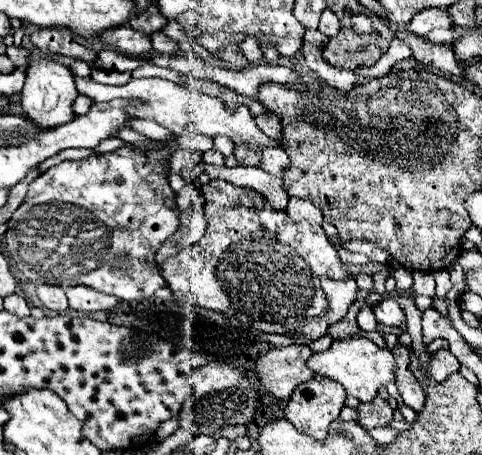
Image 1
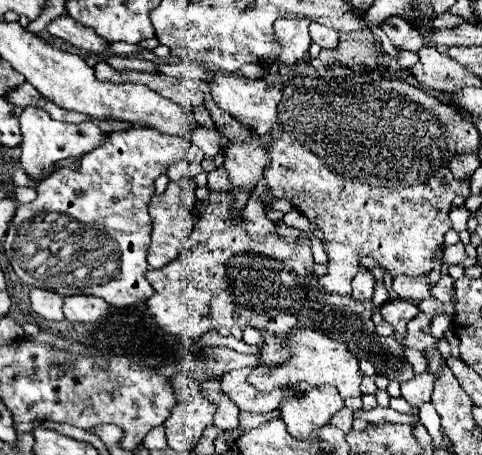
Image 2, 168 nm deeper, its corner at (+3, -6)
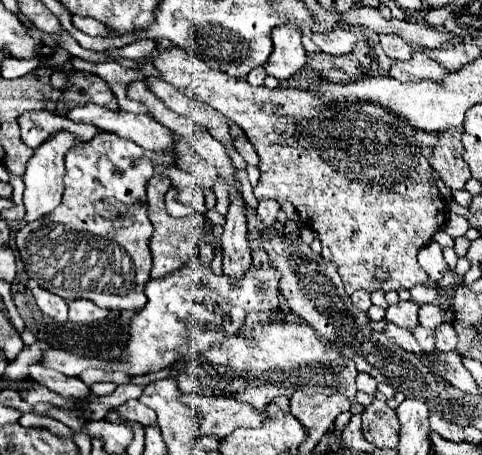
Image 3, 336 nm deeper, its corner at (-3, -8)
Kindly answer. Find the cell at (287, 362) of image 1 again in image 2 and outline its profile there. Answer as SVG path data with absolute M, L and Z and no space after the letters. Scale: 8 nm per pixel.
M238 368L232 372L226 372L222 376L222 386L220 390L240 408L240 410L248 410L254 414L266 414L272 412L276 408L280 408L280 402L284 400L284 394L288 394L288 388L276 388L268 394L262 394L258 390L252 388L252 384L248 382L252 368Z

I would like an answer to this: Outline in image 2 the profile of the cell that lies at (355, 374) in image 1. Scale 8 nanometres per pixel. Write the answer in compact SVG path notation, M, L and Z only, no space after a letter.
M296 330L292 334L288 334L288 342L290 342L290 348L294 352L294 356L278 366L278 368L272 368L270 374L268 374L268 368L260 366L258 370L252 372L252 376L248 378L250 384L260 390L260 392L270 392L278 386L292 386L292 384L298 384L298 382L308 382L312 386L322 386L322 384L330 384L330 386L336 386L340 396L346 400L346 398L354 398L354 396L362 396L362 390L360 390L360 384L362 384L362 378L364 374L360 372L360 366L358 366L358 358L348 350L348 346L336 342L336 340L330 340L328 336L316 332L316 330Z

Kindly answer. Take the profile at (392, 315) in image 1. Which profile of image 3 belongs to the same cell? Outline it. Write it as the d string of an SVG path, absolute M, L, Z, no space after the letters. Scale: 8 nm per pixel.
M400 300L396 306L388 306L386 320L394 322L394 324L398 324L402 328L412 330L412 328L418 326L418 308L420 306L416 302L412 302L412 300L408 300L408 302Z

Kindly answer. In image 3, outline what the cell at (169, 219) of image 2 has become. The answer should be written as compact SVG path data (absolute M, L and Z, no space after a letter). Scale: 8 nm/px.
M154 176L146 184L146 202L148 202L148 218L154 226L154 232L150 236L150 252L154 258L154 268L152 268L152 278L162 278L170 272L176 272L182 268L188 260L190 254L198 248L198 228L206 234L206 226L198 226L198 216L190 218L172 218L166 208L164 208L164 194L172 186L170 178L166 176Z

